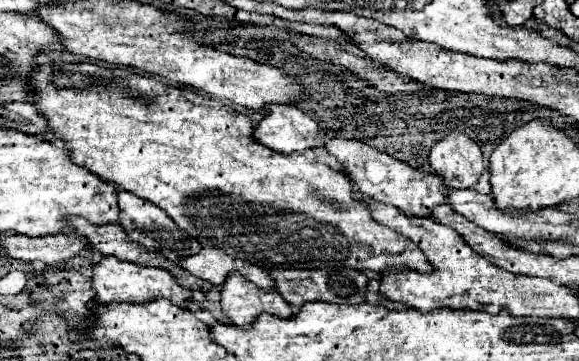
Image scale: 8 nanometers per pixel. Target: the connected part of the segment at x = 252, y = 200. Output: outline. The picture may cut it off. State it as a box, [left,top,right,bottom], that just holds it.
[30,61,430,273]

